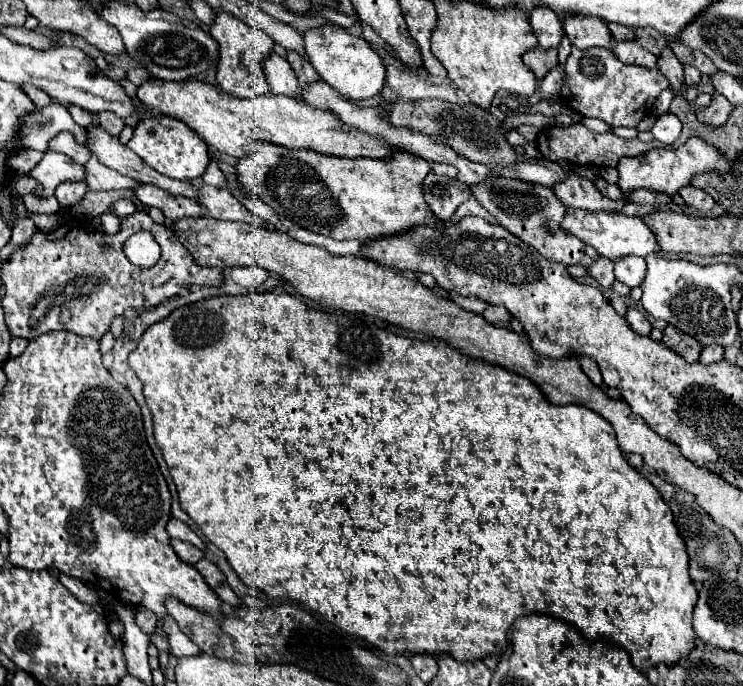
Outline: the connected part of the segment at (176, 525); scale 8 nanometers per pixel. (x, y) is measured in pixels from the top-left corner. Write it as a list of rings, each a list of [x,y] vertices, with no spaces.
[[[170,520],[168,522],[168,534],[170,534],[170,538],[178,538],[178,540],[184,540],[184,542],[192,542],[192,546],[196,546],[196,548],[200,548],[204,554],[206,554],[206,546],[204,546],[204,542],[184,524],[184,522],[180,522],[180,520]]]

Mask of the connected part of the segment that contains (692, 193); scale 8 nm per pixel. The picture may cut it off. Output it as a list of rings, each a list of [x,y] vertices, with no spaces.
[[[684,186],[684,188],[680,188],[678,194],[686,202],[686,206],[690,206],[692,210],[698,210],[698,212],[710,212],[716,206],[716,202],[712,200],[712,196],[708,192],[694,188],[694,186]]]

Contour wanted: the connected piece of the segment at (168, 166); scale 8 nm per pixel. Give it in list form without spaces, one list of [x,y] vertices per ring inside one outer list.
[[[164,114],[152,116],[148,120],[140,120],[134,128],[134,136],[128,142],[128,148],[134,154],[138,154],[150,168],[176,180],[200,178],[206,172],[206,166],[210,162],[208,146],[204,144],[204,140],[194,130],[190,130],[184,122]]]

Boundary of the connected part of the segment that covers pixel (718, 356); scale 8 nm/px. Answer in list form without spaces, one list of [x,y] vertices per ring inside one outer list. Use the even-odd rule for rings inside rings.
[[[710,344],[702,350],[700,362],[702,364],[712,364],[712,362],[720,362],[724,358],[724,348],[720,348],[718,344]]]

